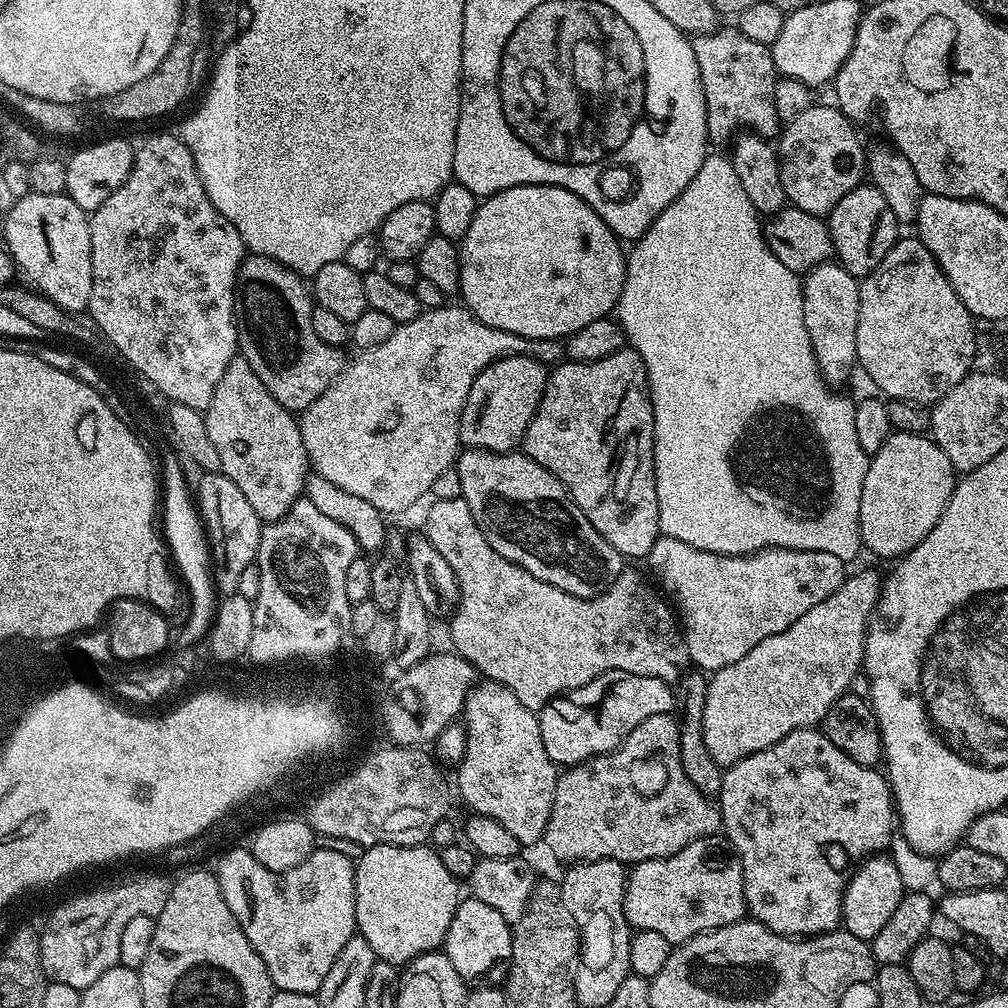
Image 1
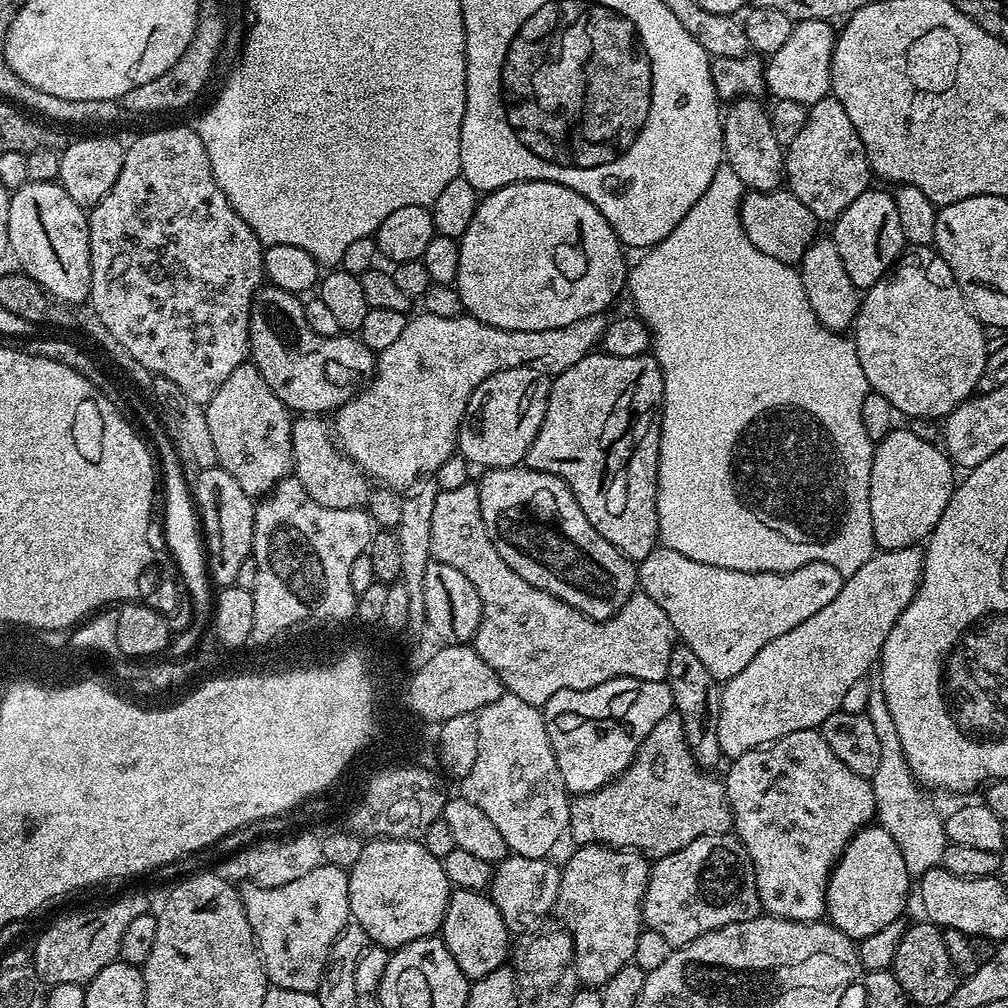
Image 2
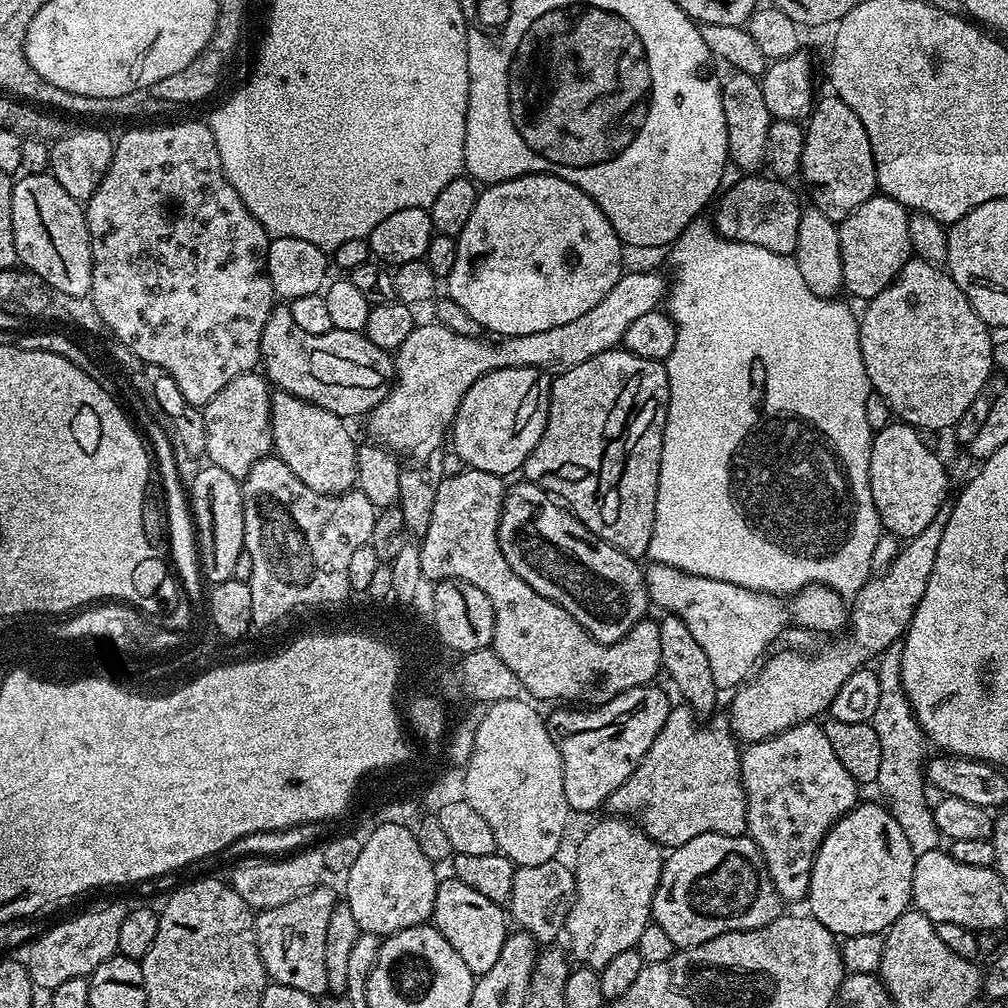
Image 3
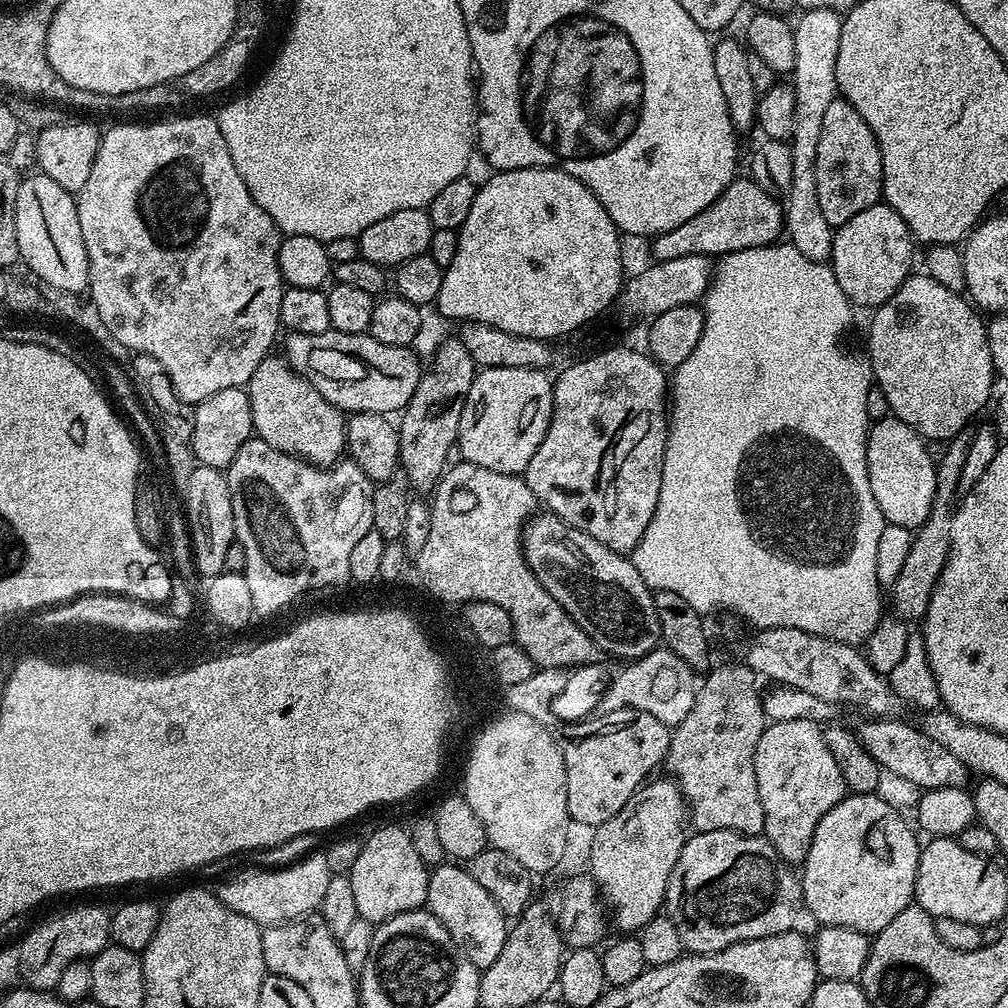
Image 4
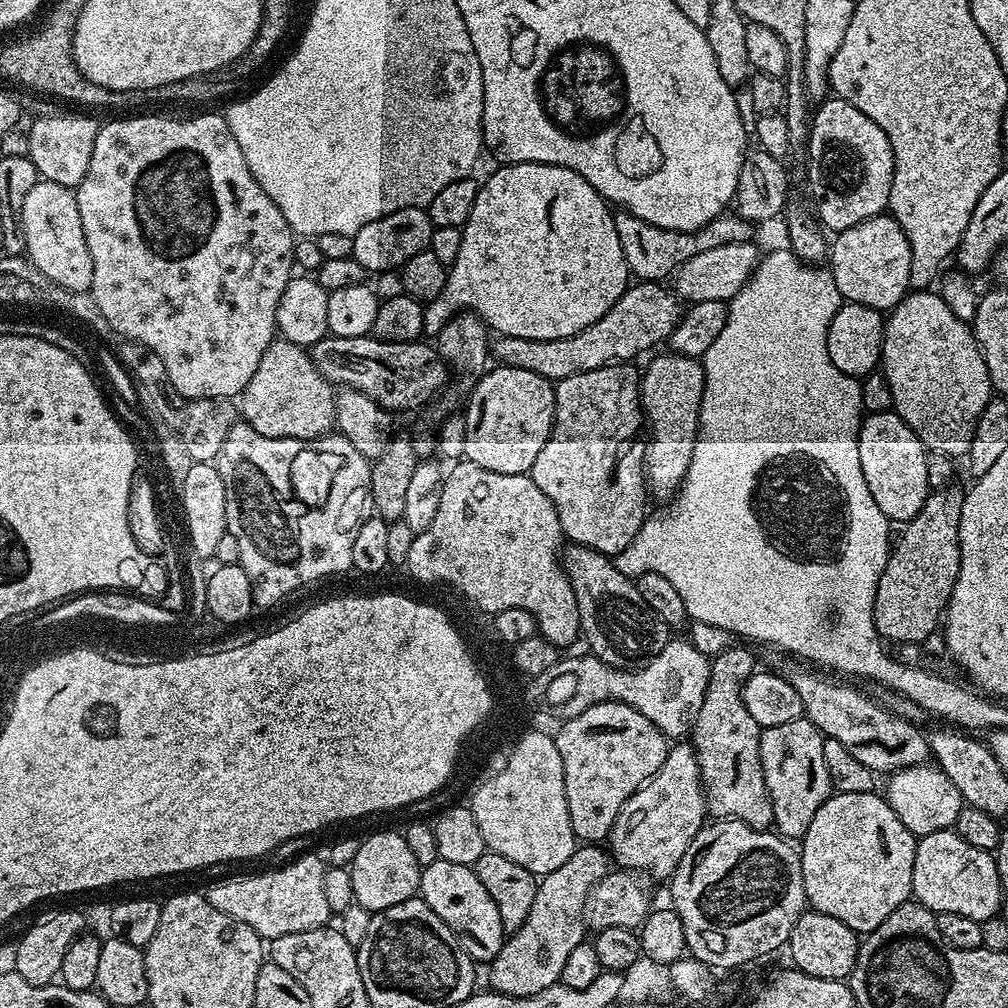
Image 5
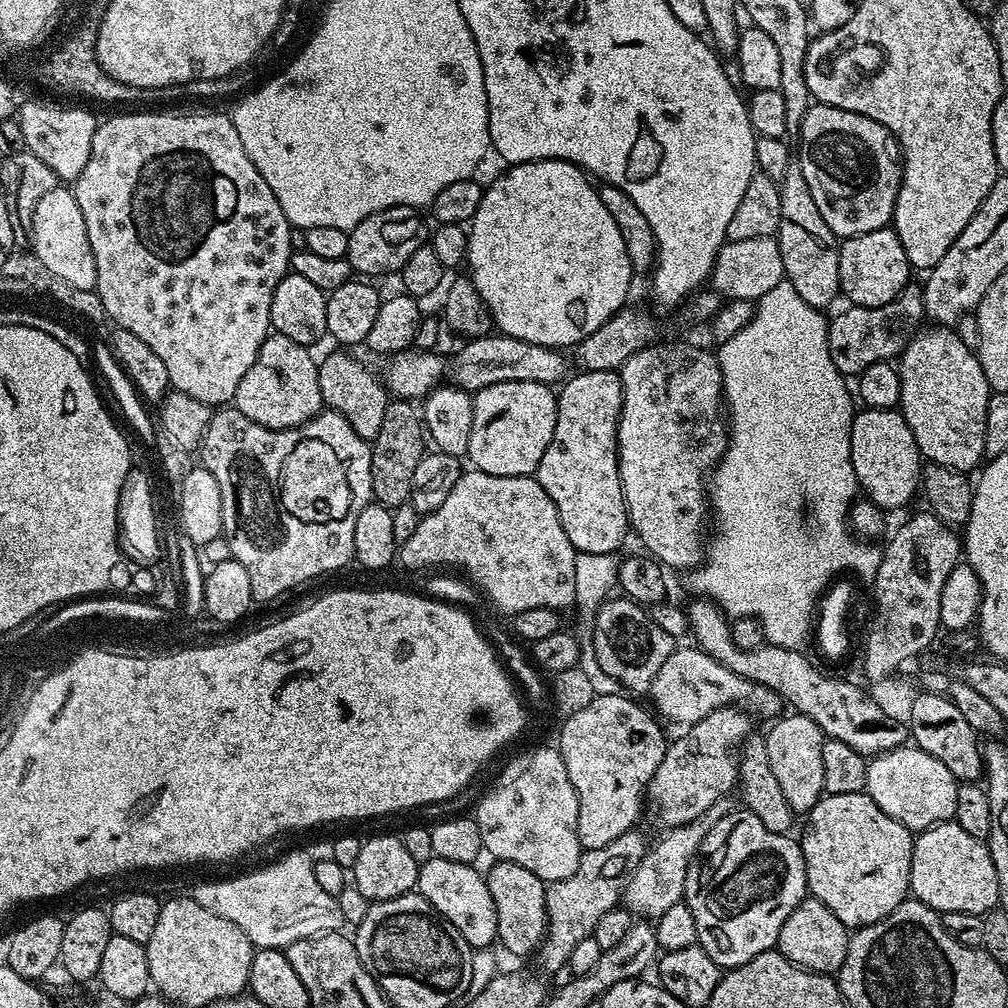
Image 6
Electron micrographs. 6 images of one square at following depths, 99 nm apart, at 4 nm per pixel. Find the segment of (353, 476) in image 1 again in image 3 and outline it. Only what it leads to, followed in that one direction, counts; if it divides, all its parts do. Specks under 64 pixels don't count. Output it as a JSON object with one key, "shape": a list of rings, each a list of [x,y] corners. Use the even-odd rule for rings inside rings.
{"shape":[[[625,271],[621,275],[620,280],[614,286],[614,290],[610,290],[610,294],[606,294],[606,298],[602,298],[602,302],[598,302],[598,306],[593,306],[590,310],[586,310],[586,314],[581,314],[580,317],[574,318],[574,322],[566,322],[566,326],[554,326],[554,330],[538,330],[538,334],[522,334],[521,336],[505,336],[503,338],[493,339],[493,344],[490,341],[484,340],[488,338],[477,338],[475,336],[467,336],[466,334],[455,333],[454,330],[448,329],[443,324],[431,322],[417,323],[416,328],[408,337],[406,342],[402,342],[402,346],[397,348],[394,353],[394,383],[392,388],[386,394],[386,398],[378,406],[374,406],[372,411],[366,417],[368,423],[368,432],[373,436],[371,438],[377,445],[383,445],[393,453],[401,454],[400,452],[412,452],[419,444],[427,442],[431,436],[440,436],[449,431],[452,427],[452,422],[456,418],[456,411],[462,402],[462,398],[466,398],[466,390],[470,390],[470,386],[474,386],[474,382],[478,382],[478,378],[482,378],[486,374],[490,374],[495,368],[541,368],[542,371],[549,374],[559,374],[566,370],[574,370],[574,366],[579,366],[582,362],[587,362],[590,358],[594,358],[594,354],[602,354],[609,352],[614,347],[617,347],[623,341],[626,334],[626,326],[630,326],[630,322],[634,322],[638,318],[642,318],[642,314],[650,314],[657,311],[661,307],[662,301],[666,296],[666,280],[659,276],[656,272],[628,272]]]}

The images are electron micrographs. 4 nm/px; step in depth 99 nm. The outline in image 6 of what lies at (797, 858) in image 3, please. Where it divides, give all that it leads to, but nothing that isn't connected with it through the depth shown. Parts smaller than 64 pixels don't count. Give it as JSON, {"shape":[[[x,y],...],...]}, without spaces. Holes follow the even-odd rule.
{"shape":[[[784,714],[772,725],[773,728],[764,736],[764,749],[766,758],[770,758],[770,770],[774,770],[774,778],[778,778],[778,786],[793,813],[807,814],[820,797],[825,795],[822,782],[822,746],[826,737],[808,716]]]}

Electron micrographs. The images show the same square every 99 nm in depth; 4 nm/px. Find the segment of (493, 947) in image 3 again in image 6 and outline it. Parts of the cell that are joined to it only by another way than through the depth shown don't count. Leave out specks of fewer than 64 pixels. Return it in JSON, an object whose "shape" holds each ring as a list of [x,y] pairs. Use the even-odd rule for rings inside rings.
{"shape":[[[433,856],[430,862],[420,865],[420,873],[416,879],[416,888],[419,895],[426,898],[426,902],[430,902],[430,906],[434,906],[434,910],[438,910],[438,914],[442,914],[454,926],[454,930],[458,930],[458,934],[462,934],[462,938],[466,938],[466,942],[474,950],[488,950],[497,943],[496,931],[498,930],[498,914],[494,910],[494,898],[490,898],[490,890],[488,889],[487,879],[483,875],[476,873],[477,869],[470,864],[462,862],[446,862],[442,858]]]}

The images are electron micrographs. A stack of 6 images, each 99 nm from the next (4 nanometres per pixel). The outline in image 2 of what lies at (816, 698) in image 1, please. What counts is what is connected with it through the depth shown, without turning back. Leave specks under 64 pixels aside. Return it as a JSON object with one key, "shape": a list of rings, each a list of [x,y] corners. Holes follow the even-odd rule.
{"shape":[[[895,548],[889,552],[877,550],[853,576],[847,577],[838,590],[838,598],[830,602],[818,614],[806,618],[802,626],[786,630],[774,642],[766,642],[750,663],[734,678],[723,681],[720,689],[720,713],[718,714],[718,746],[725,757],[735,758],[755,748],[767,748],[775,740],[794,734],[794,730],[819,729],[830,714],[841,711],[846,690],[867,677],[872,666],[879,661],[880,651],[894,630],[894,622],[910,606],[920,585],[920,575],[926,570],[924,548]]]}

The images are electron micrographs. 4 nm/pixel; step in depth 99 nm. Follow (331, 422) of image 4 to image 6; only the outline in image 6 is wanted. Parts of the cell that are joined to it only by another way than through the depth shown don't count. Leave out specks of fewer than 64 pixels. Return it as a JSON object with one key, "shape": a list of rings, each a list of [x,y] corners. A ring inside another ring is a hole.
{"shape":[[[272,332],[262,342],[262,346],[258,350],[258,358],[254,358],[254,366],[250,366],[250,370],[246,370],[246,378],[242,378],[242,382],[238,382],[234,407],[242,414],[246,414],[246,418],[250,418],[250,422],[258,422],[267,428],[297,428],[298,425],[305,424],[306,421],[320,415],[325,405],[322,392],[319,390],[318,360],[308,352],[311,351],[305,345],[290,342],[290,338]]]}

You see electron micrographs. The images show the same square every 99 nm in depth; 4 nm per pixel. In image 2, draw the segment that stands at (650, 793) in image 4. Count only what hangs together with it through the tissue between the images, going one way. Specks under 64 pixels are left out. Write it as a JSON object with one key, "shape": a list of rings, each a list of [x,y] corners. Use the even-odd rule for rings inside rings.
{"shape":[[[580,846],[577,852],[560,868],[559,911],[564,911],[572,919],[570,935],[576,955],[576,978],[584,986],[603,986],[622,970],[622,966],[632,963],[634,946],[642,930],[642,905],[644,891],[648,885],[650,871],[649,857],[641,852],[626,848],[607,846]]]}

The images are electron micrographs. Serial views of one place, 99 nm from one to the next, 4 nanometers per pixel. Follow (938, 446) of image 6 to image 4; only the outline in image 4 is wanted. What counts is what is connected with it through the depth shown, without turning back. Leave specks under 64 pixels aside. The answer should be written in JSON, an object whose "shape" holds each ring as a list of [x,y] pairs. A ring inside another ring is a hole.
{"shape":[[[909,275],[908,280],[898,286],[894,298],[871,313],[866,359],[872,365],[875,387],[886,394],[889,413],[906,422],[925,441],[947,442],[969,427],[971,420],[987,406],[988,399],[989,404],[993,399],[994,369],[988,330],[985,321],[980,321],[981,313],[961,293],[946,290],[942,282],[934,282],[930,275],[916,275]]]}

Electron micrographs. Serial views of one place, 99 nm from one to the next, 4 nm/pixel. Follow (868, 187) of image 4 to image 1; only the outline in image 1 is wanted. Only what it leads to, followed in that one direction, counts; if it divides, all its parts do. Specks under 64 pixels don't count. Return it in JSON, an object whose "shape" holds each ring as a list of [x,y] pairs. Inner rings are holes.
{"shape":[[[813,102],[810,110],[802,110],[798,118],[787,121],[778,153],[782,186],[791,207],[827,218],[850,190],[860,187],[866,176],[866,148],[860,145],[856,128],[839,107],[820,102]]]}

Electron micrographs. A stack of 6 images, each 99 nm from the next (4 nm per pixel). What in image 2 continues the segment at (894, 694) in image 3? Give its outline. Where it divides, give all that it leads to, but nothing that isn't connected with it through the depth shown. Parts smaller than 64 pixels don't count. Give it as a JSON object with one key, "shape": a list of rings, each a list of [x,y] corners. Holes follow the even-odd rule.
{"shape":[[[873,665],[867,675],[869,688],[869,700],[865,712],[873,723],[878,742],[881,743],[881,762],[875,774],[870,778],[874,790],[876,820],[890,838],[897,843],[905,859],[906,870],[909,877],[919,878],[924,876],[930,869],[939,867],[942,853],[947,844],[947,836],[943,819],[936,814],[924,796],[925,791],[919,781],[909,769],[905,760],[904,747],[894,727],[894,720],[890,715],[889,707],[886,706],[885,694],[882,691],[881,670],[879,665]]]}

